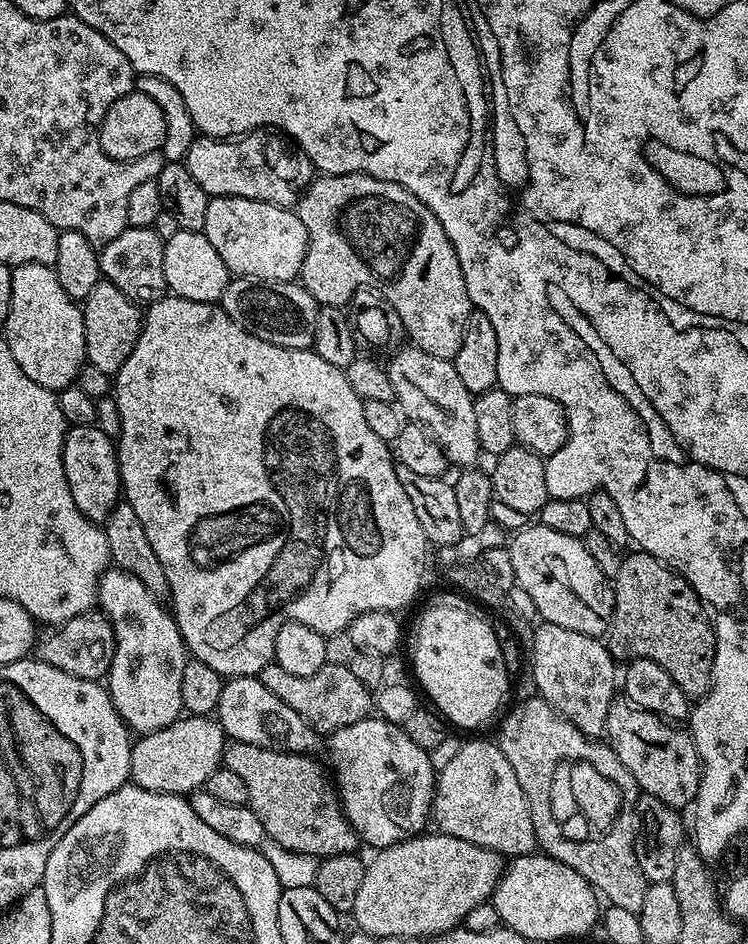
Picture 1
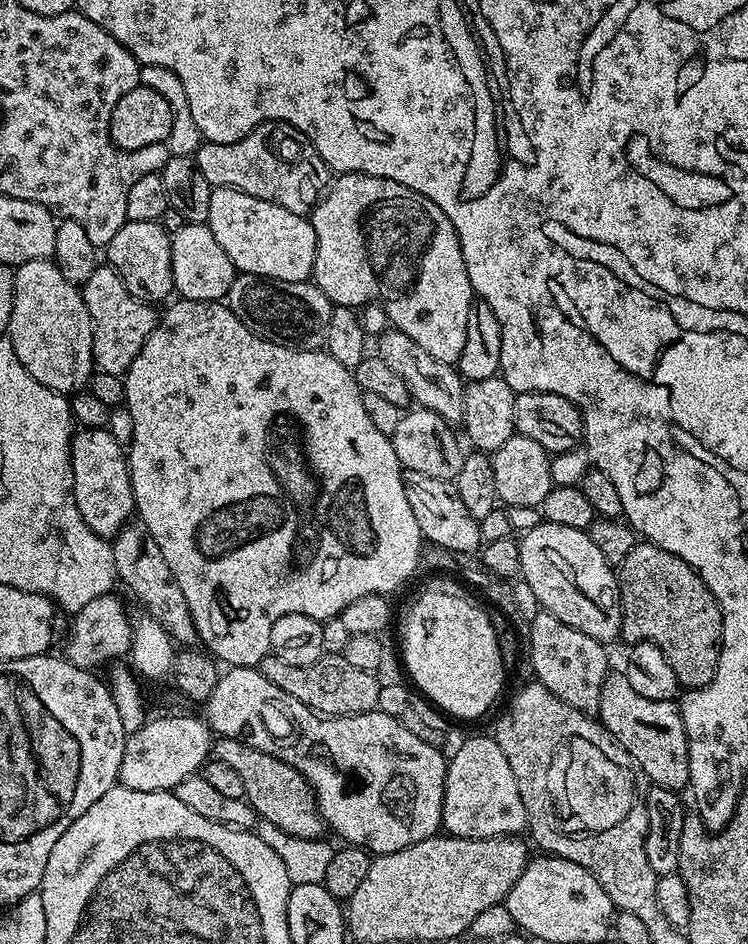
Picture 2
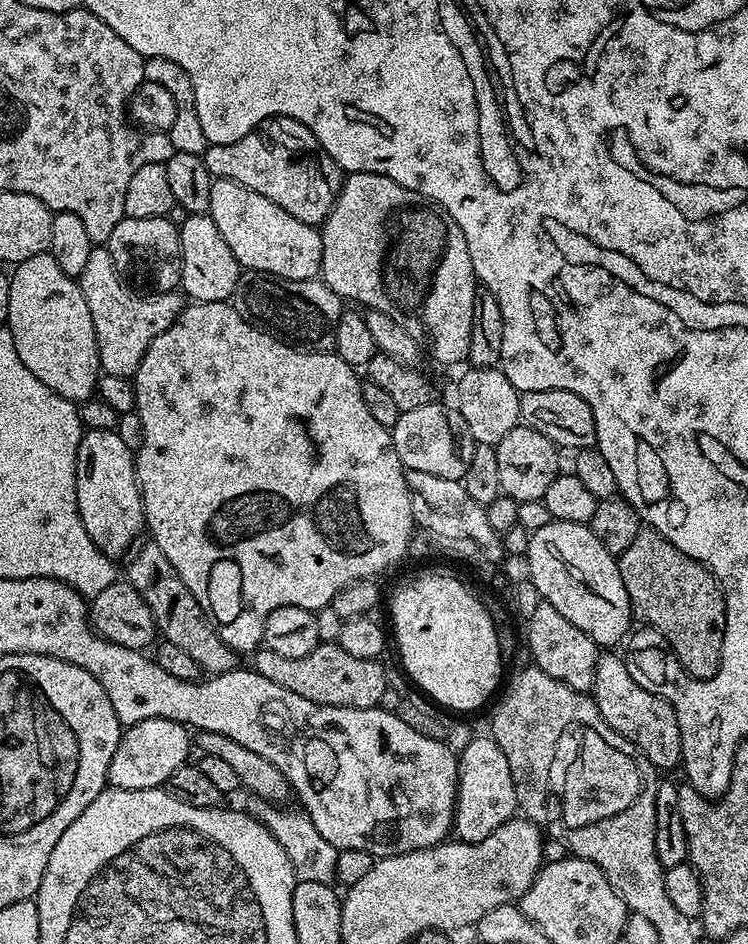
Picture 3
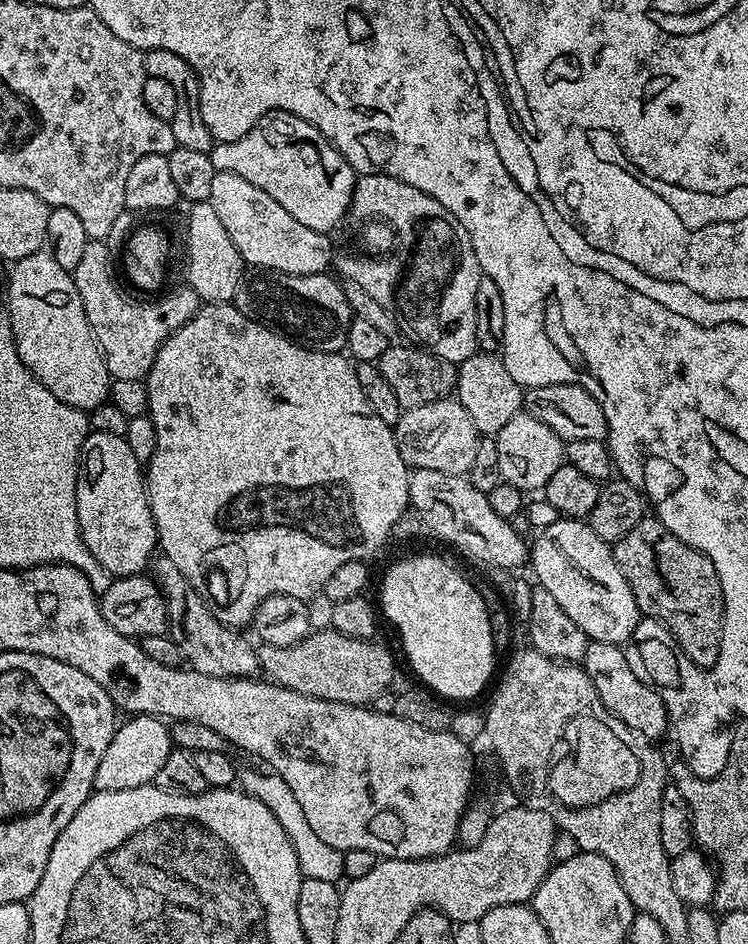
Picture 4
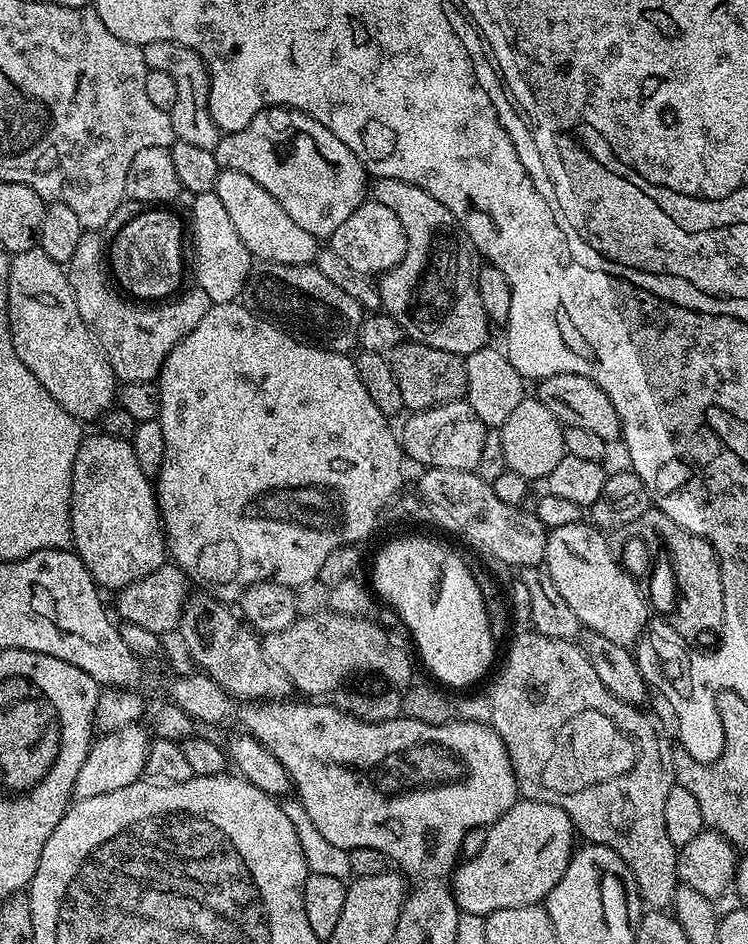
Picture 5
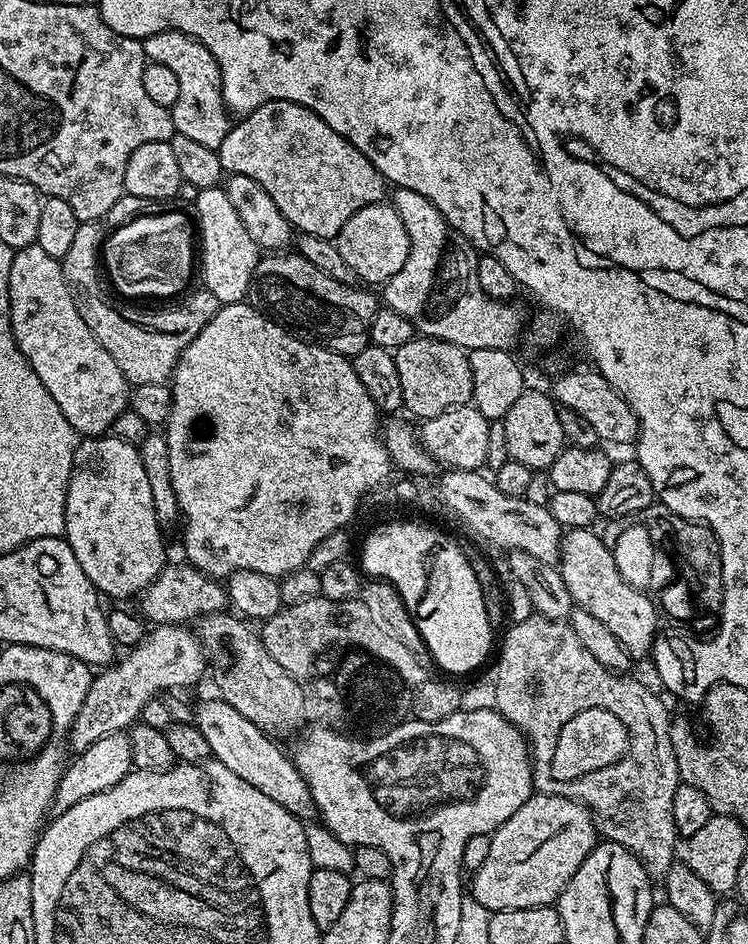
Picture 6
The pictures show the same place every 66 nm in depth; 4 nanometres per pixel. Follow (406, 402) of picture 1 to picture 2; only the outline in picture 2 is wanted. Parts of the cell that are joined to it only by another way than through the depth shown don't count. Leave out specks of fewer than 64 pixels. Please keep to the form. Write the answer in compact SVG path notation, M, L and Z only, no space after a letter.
M389 327L387 331L381 334L375 351L382 358L382 362L386 362L386 366L390 366L390 370L394 370L394 374L398 374L398 378L402 378L402 382L406 382L409 397L419 407L429 408L444 420L463 421L466 384L459 371L451 364L438 362L438 358L430 358L430 354L426 354L426 350L422 350L422 346L418 346L418 342L414 342L414 338L402 334L397 328Z

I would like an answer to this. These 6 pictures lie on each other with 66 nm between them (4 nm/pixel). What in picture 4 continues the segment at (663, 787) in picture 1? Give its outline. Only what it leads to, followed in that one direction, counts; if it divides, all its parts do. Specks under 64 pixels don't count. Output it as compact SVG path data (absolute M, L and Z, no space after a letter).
M597 640L589 642L582 667L590 682L594 682L594 690L598 690L598 698L602 698L606 710L610 710L610 714L614 714L622 722L626 722L626 726L631 732L636 733L637 737L656 742L663 732L669 731L668 705L664 704L658 693L630 670L627 654L621 645Z

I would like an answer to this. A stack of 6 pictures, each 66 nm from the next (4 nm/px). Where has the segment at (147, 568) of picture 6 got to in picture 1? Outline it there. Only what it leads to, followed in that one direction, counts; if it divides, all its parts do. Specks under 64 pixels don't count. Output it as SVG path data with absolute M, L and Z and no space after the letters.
M95 424L69 427L64 434L64 469L74 506L78 506L88 520L107 520L114 506L122 500L120 467L113 437L102 434Z

